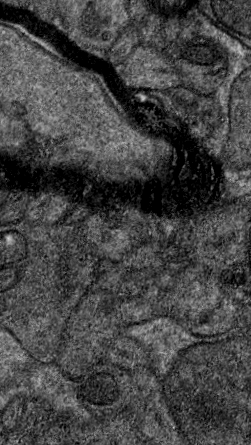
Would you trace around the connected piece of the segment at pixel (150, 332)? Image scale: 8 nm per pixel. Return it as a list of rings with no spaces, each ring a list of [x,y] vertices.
[[[158,316],[145,322],[124,326],[121,335],[136,340],[148,351],[149,368],[160,379],[165,378],[172,371],[181,353],[189,347],[201,343],[216,343],[224,338],[195,335],[171,316]]]

